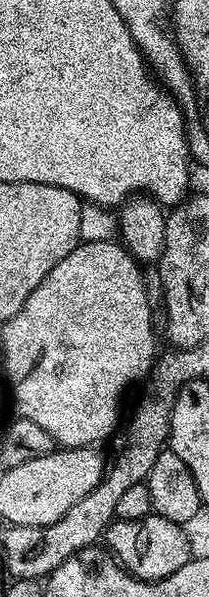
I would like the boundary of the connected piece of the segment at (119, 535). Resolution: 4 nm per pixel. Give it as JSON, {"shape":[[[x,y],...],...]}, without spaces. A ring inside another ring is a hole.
{"shape":[[[151,515],[135,521],[111,521],[109,529],[104,534],[104,541],[110,552],[134,577],[145,581],[159,581],[172,575],[172,571],[180,571],[184,563],[192,560],[190,541],[186,538],[186,532],[183,526]]]}

